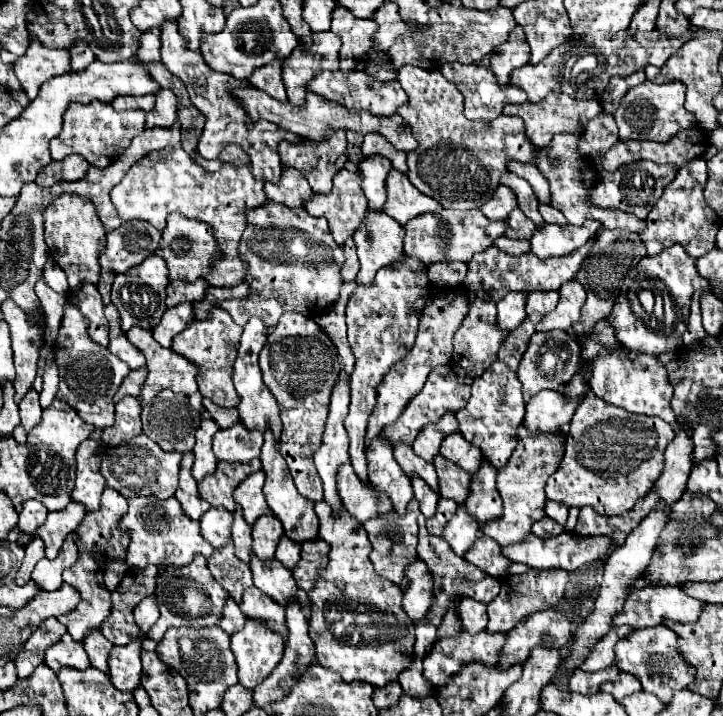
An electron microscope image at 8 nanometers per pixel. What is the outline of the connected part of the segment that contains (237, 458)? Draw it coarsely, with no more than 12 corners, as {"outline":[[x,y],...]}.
{"outline":[[243,424],[219,430],[213,454],[219,462],[251,462],[263,446],[261,432]]}

